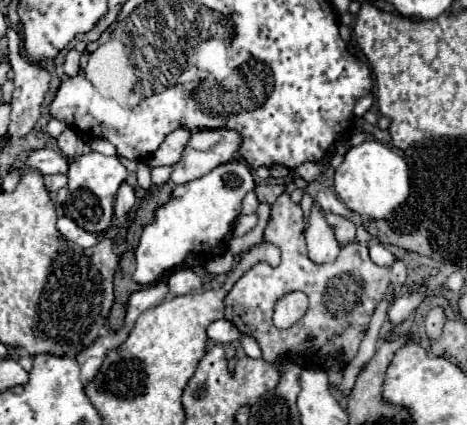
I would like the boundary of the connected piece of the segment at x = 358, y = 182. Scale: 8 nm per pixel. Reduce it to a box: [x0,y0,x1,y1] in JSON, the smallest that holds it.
[335,141,409,219]

